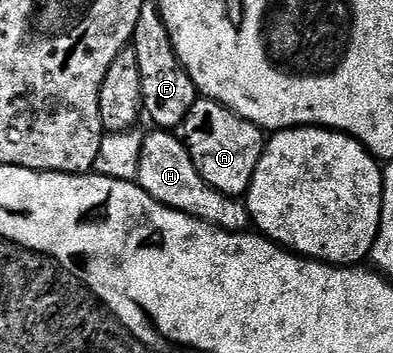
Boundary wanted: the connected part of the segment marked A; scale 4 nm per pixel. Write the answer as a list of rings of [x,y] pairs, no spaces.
[[[198,99],[194,107],[190,107],[190,115],[186,115],[184,120],[182,140],[190,159],[194,159],[194,167],[198,167],[198,175],[202,175],[202,179],[206,179],[210,187],[227,197],[237,199],[247,194],[254,179],[254,171],[258,167],[258,159],[262,159],[264,154],[265,130],[242,119],[225,105]]]

